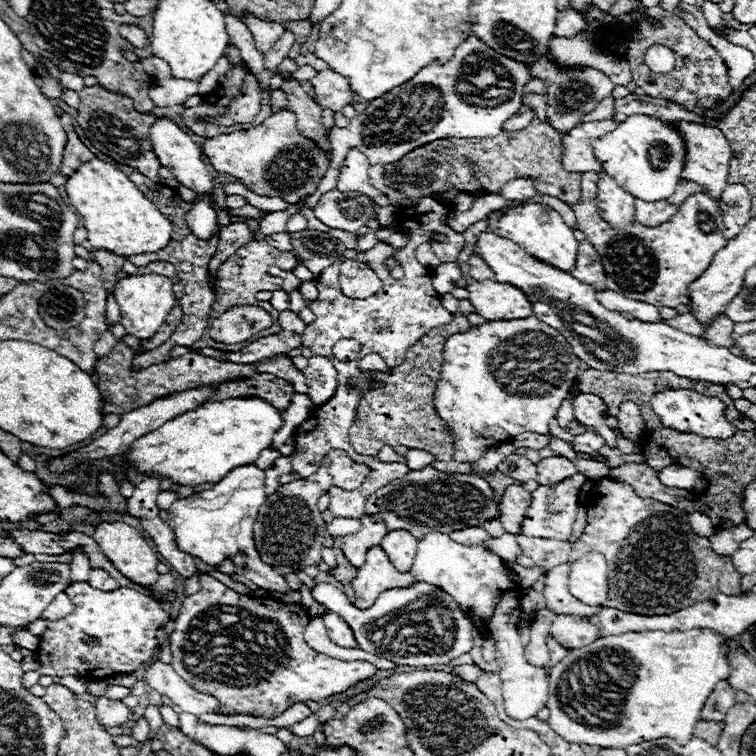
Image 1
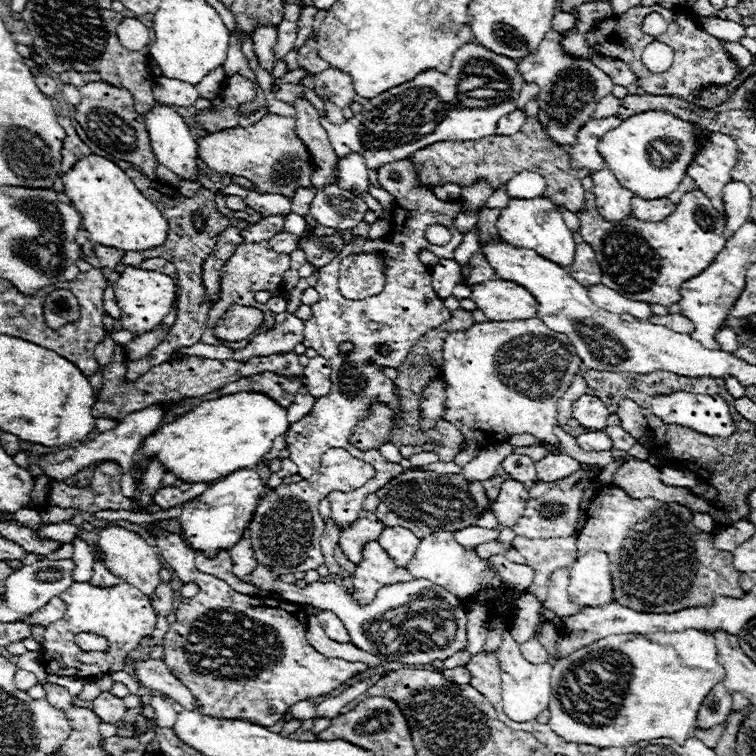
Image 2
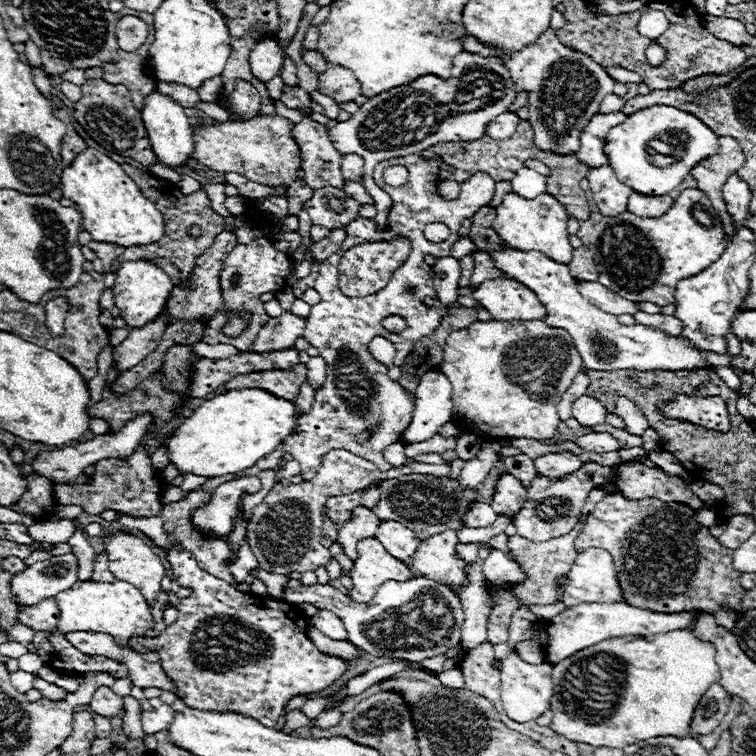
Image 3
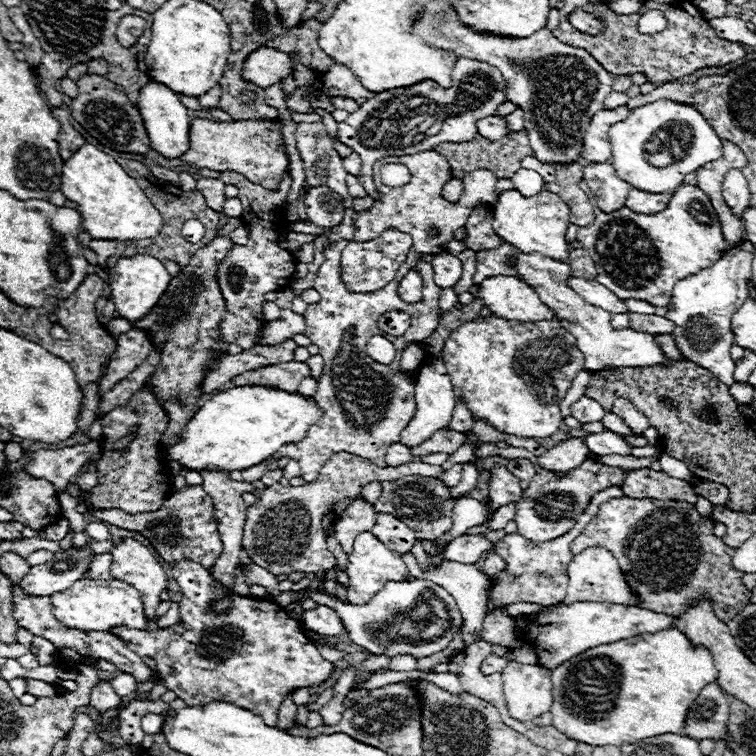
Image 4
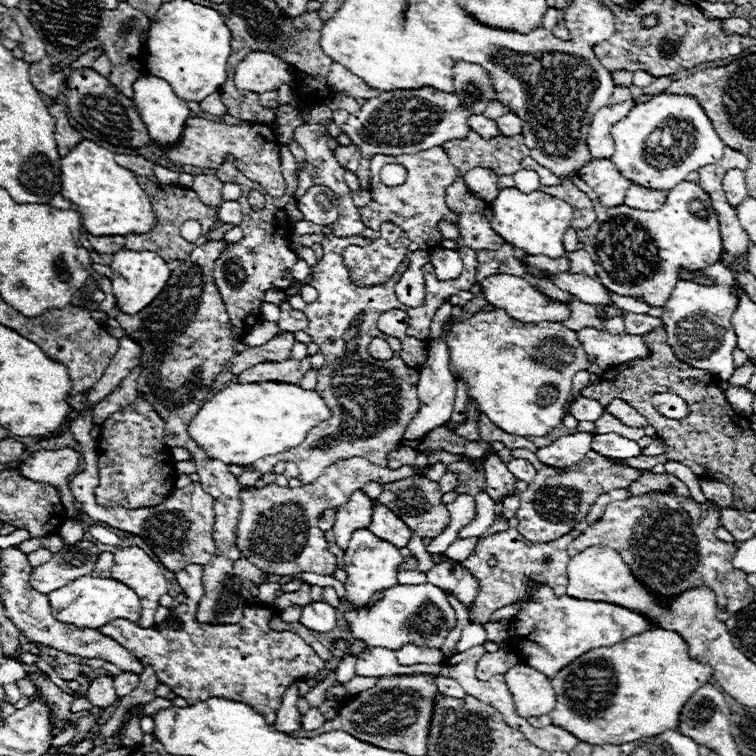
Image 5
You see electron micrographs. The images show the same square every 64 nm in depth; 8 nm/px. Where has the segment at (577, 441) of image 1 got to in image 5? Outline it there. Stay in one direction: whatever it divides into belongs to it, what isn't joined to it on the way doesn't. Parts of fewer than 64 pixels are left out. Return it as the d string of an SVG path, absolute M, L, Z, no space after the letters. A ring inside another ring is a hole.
M596 434L592 440L592 450L610 458L636 458L642 456L642 446L638 442L622 438L618 434Z

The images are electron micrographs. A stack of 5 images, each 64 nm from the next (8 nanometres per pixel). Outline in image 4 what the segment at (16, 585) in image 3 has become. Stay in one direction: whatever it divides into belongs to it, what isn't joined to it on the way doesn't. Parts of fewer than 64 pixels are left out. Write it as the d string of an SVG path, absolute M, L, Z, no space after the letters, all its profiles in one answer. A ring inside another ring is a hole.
M92 546L70 548L66 552L56 552L52 560L32 566L24 578L24 590L28 594L52 596L54 592L66 590L72 582L80 580L84 572L90 570L90 562L96 558Z

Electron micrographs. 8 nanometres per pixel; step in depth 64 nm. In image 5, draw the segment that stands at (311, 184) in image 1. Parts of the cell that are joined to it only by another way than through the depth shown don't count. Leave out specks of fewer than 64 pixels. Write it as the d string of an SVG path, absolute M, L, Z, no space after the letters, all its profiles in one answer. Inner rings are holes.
M188 118L184 124L182 138L176 146L166 148L164 154L176 162L176 164L192 164L198 168L218 168L226 154L232 154L236 158L236 168L250 180L264 186L264 190L272 196L276 192L282 192L284 178L280 172L280 156L276 150L276 136L274 132L264 124L252 124L244 122L240 126L230 124L218 124L204 118Z

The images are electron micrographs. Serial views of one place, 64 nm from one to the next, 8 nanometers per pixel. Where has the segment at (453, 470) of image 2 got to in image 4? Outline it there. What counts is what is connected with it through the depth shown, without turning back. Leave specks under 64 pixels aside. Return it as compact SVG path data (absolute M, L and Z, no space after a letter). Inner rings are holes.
M336 454L324 464L316 482L304 486L268 486L262 490L260 500L254 506L246 508L246 524L242 536L242 548L248 552L254 564L266 568L274 576L292 574L292 572L328 572L336 566L334 554L326 546L326 532L320 522L322 516L330 510L332 504L358 496L368 482L394 482L404 476L438 476L442 474L440 466L424 462L408 462L404 466L378 468L366 458L352 454Z

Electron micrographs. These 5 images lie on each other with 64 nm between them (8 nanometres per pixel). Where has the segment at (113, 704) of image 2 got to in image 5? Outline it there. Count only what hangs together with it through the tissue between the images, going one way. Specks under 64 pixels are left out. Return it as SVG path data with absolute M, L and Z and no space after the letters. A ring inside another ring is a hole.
M98 676L92 680L90 688L86 690L86 700L92 706L106 708L116 702L116 690L114 690L114 680L110 676Z

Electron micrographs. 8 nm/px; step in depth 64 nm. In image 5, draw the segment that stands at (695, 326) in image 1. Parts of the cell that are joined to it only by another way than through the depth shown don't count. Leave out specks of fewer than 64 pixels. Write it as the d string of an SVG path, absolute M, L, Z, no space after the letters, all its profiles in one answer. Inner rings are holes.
M626 314L624 316L624 332L626 334L646 334L654 328L662 328L662 320L660 318L652 318L652 316L646 316L646 314Z

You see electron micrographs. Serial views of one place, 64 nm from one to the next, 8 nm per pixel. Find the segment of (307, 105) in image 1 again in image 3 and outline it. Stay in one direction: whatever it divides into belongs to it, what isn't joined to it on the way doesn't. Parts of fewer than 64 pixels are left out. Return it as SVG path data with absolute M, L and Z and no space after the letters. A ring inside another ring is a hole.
M304 118L292 128L292 136L296 138L296 144L300 148L306 184L312 190L324 186L344 188L340 170L342 154L334 148L328 130L322 124Z

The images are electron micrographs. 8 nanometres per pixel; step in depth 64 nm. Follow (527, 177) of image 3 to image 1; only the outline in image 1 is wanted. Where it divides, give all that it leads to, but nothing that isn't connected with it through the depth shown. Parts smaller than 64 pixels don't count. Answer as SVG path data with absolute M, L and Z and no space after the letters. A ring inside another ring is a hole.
M516 178L516 180L507 182L500 191L500 194L510 201L523 201L526 198L532 198L538 195L538 192L533 179Z

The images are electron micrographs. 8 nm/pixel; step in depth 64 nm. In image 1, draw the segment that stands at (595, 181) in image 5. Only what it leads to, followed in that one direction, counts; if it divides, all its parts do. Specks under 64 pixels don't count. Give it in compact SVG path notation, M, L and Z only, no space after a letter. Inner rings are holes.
M604 172L598 174L598 214L612 226L628 226L634 222L634 198Z

